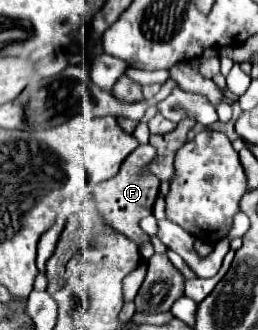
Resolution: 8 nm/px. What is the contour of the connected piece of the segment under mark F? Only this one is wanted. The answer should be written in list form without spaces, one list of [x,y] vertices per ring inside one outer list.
[[[141,144],[139,148],[135,148],[123,162],[119,174],[115,174],[115,178],[103,180],[95,186],[95,210],[97,214],[117,232],[133,238],[137,244],[149,240],[149,236],[139,228],[139,220],[149,216],[153,210],[153,202],[157,198],[159,192],[159,178],[155,178],[155,174],[147,172],[145,166],[151,164],[151,160],[155,158],[155,148],[151,144]]]

